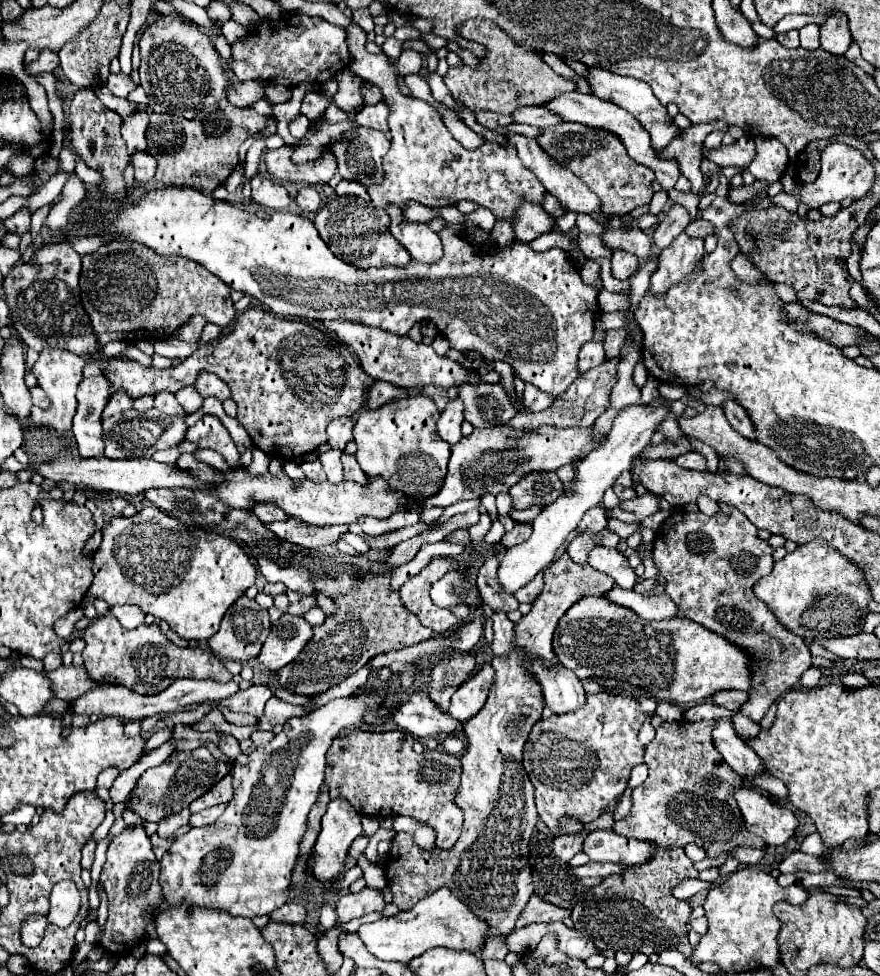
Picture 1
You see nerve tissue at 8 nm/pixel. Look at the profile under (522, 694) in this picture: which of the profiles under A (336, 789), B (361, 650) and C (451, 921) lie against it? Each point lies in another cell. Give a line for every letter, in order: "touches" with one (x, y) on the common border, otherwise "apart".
A: touches (457, 806)
B: apart
C: touches (457, 898)

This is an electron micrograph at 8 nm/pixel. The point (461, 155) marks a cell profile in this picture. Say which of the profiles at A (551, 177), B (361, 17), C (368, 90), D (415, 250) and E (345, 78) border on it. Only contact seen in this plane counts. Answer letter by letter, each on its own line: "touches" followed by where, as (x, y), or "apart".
A: touches (526, 166)
B: touches (360, 27)
C: touches (377, 86)
D: touches (394, 204)
E: touches (355, 74)

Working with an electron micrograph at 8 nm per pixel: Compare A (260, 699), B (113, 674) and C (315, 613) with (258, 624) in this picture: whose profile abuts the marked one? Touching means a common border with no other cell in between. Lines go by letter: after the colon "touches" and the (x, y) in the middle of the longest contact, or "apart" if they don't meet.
A: apart
B: touches (215, 655)
C: apart

